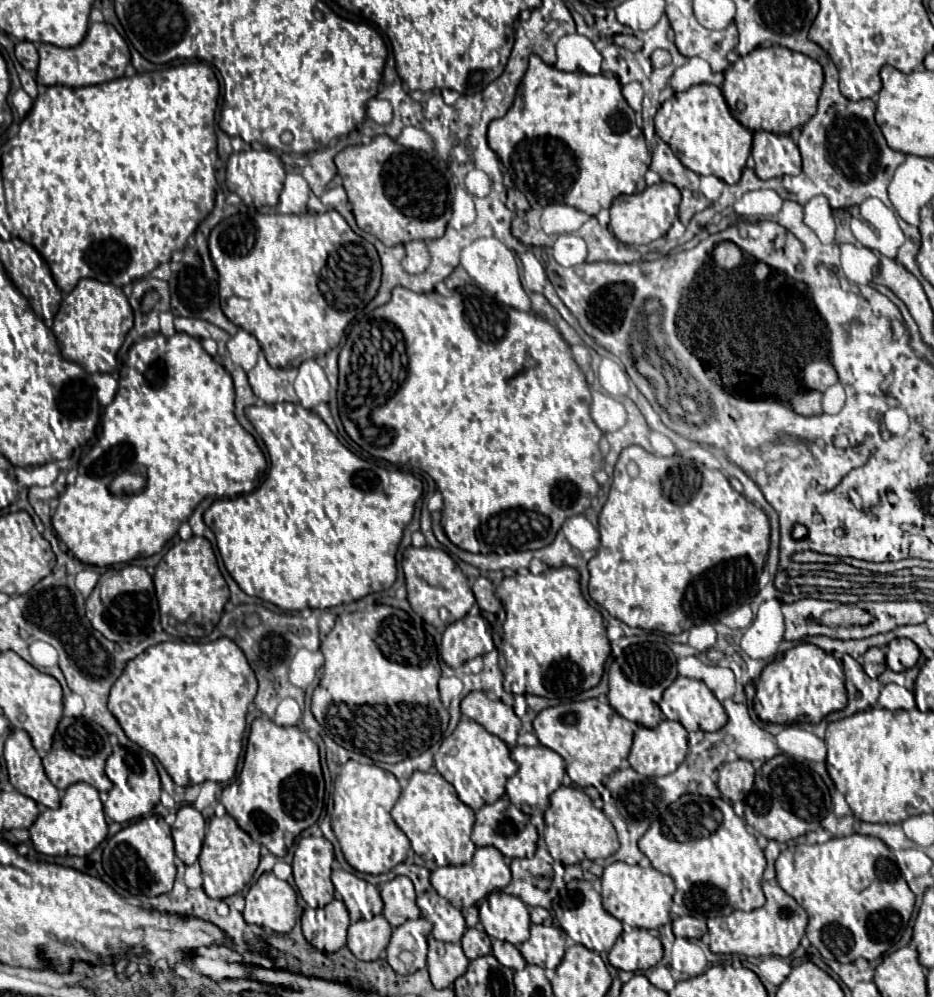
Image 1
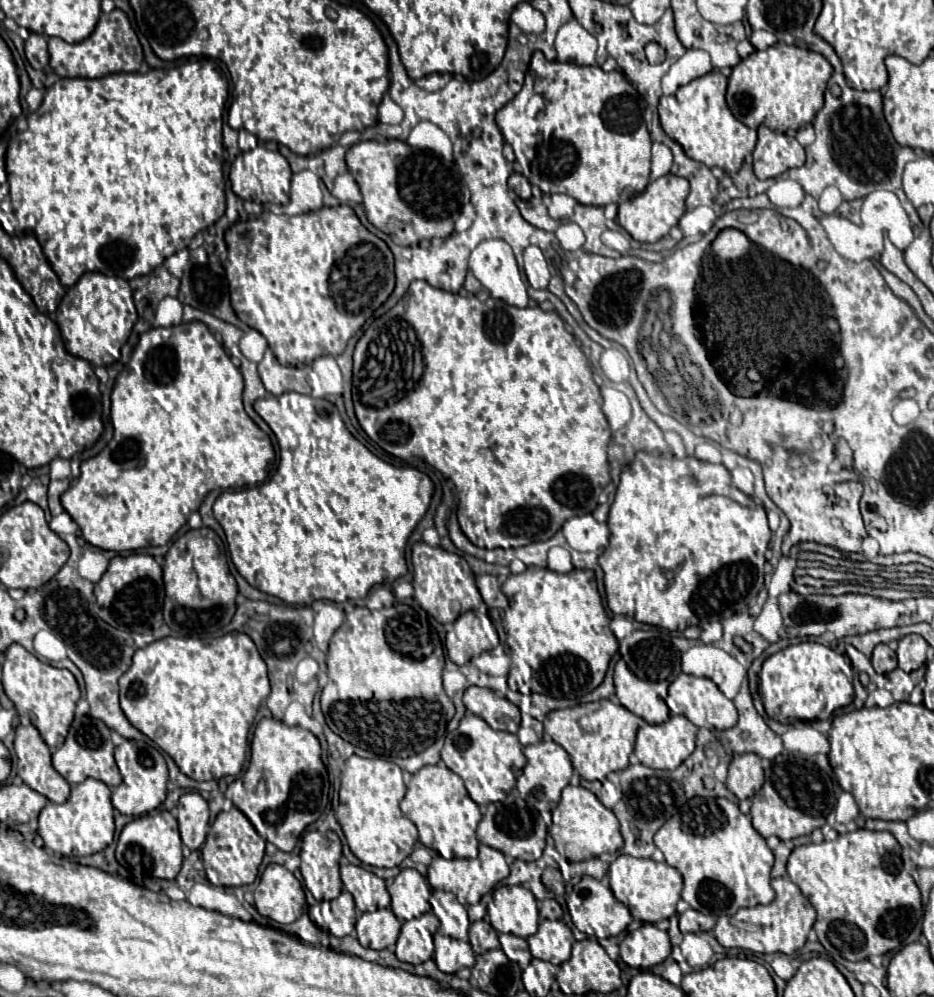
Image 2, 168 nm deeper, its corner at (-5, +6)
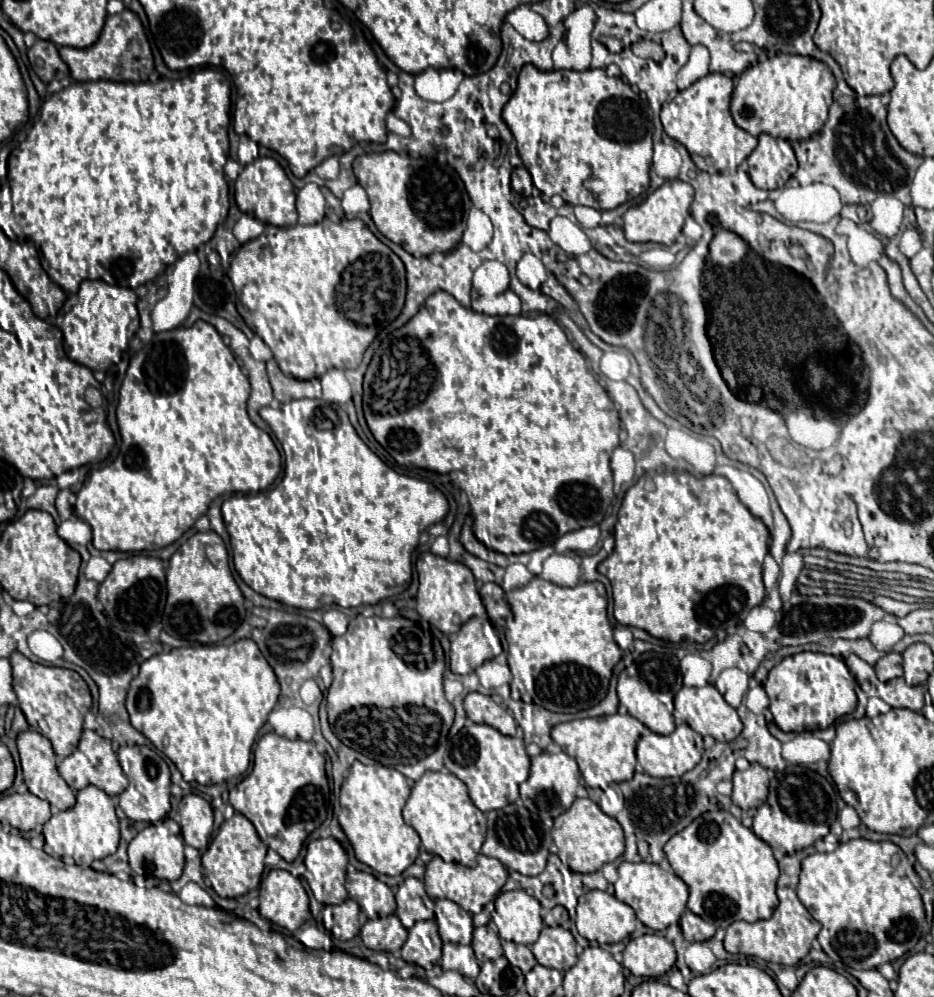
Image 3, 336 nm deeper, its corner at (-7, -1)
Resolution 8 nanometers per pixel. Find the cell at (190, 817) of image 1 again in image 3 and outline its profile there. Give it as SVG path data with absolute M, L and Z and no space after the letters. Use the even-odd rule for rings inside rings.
M186 794L178 804L178 814L184 842L204 852L214 830L212 806L198 794Z

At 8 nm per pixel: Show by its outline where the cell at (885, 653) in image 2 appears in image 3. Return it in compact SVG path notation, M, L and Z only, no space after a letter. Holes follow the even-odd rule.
M886 652L878 662L876 662L876 674L878 680L888 682L892 678L902 676L902 656L898 652Z

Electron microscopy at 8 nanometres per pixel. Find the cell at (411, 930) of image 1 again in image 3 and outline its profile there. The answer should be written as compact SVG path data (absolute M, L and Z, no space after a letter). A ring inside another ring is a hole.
M419 921L408 930L408 940L402 946L402 958L430 970L442 956L442 945L436 922Z

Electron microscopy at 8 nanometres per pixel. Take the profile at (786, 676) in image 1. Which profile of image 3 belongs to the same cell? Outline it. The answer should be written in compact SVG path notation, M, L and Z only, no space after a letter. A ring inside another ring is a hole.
M800 652L776 664L764 680L764 690L770 698L770 712L782 732L812 732L826 730L840 716L854 712L856 692L854 676L848 666L836 656L822 652Z

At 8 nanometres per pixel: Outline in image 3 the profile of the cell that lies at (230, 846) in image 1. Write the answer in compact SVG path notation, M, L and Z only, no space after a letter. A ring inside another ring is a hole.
M236 812L230 820L226 820L220 826L220 832L216 834L216 838L212 840L208 850L202 854L204 876L210 880L214 892L218 896L222 896L222 898L244 896L250 890L258 888L258 884L261 883L264 872L264 856L267 851L266 844L258 838L258 832L252 826L252 822Z

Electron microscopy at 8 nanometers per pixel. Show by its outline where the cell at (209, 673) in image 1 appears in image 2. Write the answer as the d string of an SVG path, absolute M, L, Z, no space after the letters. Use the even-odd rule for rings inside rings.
M228 633L216 639L164 637L142 649L136 649L130 669L120 677L120 707L128 721L160 745L178 765L178 769L194 779L208 781L226 775L238 775L248 747L248 731L256 711L270 695L266 663L254 641L246 633Z

